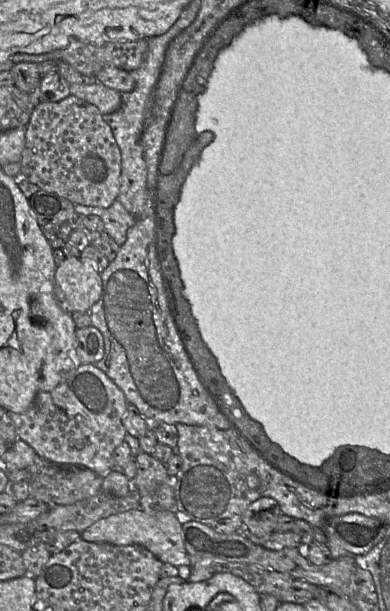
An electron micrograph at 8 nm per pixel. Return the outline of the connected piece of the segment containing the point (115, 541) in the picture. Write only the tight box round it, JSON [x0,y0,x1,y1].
[81,509,190,567]

